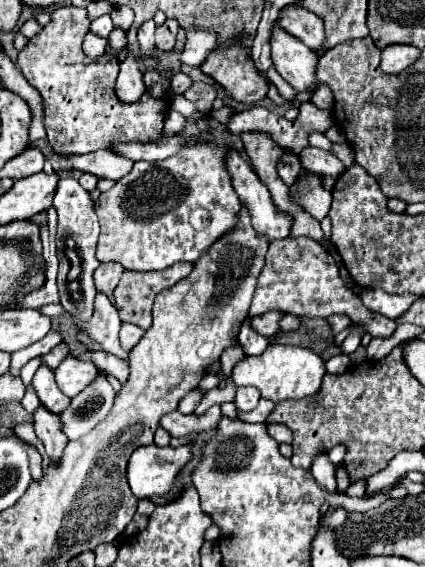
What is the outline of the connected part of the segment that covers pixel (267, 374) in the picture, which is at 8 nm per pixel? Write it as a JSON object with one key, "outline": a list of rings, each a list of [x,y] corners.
{"outline":[[[270,344],[260,356],[246,356],[232,370],[236,386],[258,386],[262,398],[268,398],[272,402],[282,402],[290,398],[300,400],[316,394],[322,386],[324,374],[326,374],[324,360],[314,350],[286,344]]]}

